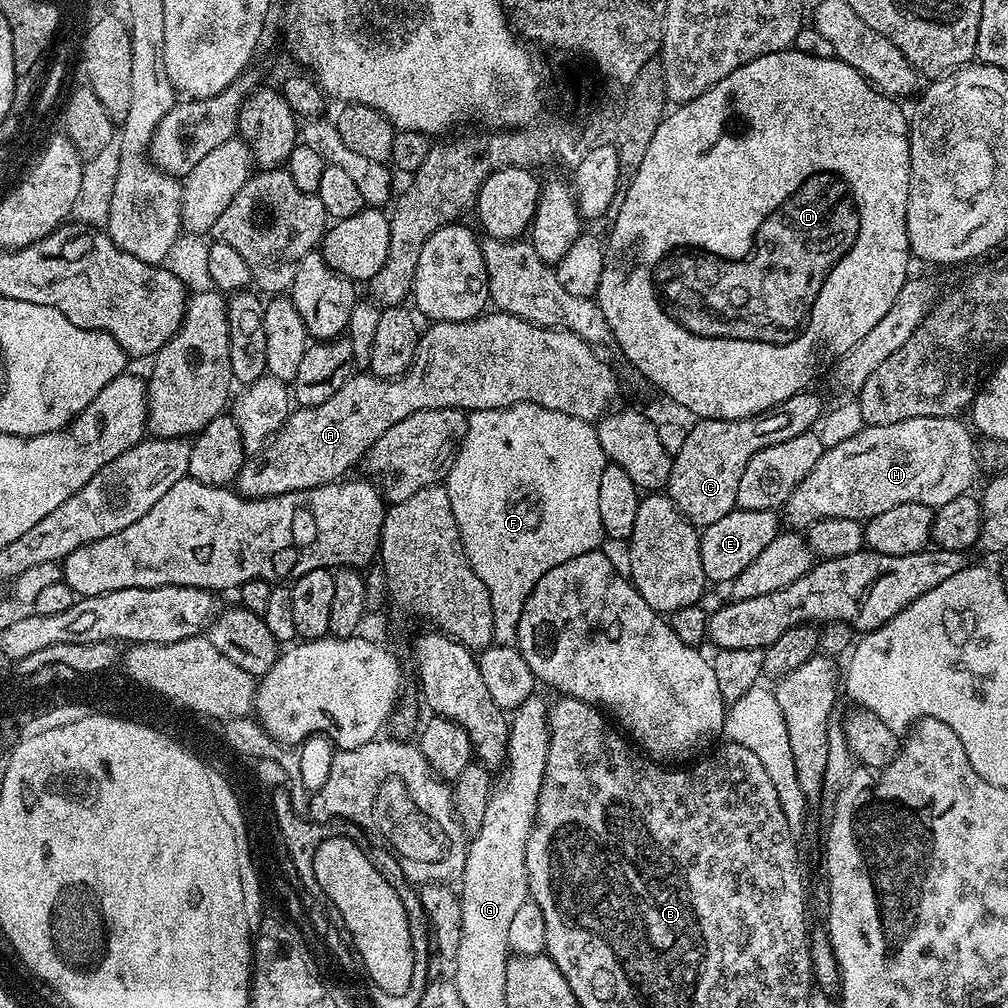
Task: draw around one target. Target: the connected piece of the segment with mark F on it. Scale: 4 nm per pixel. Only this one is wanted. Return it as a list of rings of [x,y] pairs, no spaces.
[[[487,408],[481,412],[472,412],[468,416],[468,433],[465,434],[464,441],[460,444],[459,452],[456,453],[456,461],[448,469],[446,487],[452,499],[452,512],[456,516],[456,524],[460,527],[461,540],[464,543],[468,560],[478,576],[486,581],[488,592],[493,596],[493,612],[502,616],[503,627],[505,624],[508,630],[515,630],[518,626],[520,615],[524,612],[524,603],[528,601],[528,596],[540,580],[541,574],[554,566],[562,566],[582,554],[597,551],[601,547],[600,539],[606,536],[603,510],[600,508],[600,485],[602,474],[610,463],[610,457],[604,453],[606,444],[603,439],[588,440],[588,432],[597,431],[597,425],[589,422],[585,417],[569,416],[565,412],[556,415],[556,424],[552,432],[548,432],[548,416],[544,416],[544,424],[540,424],[540,416],[530,416],[530,424],[528,424],[524,418],[516,416],[509,408],[508,416],[500,416],[500,408]]]

